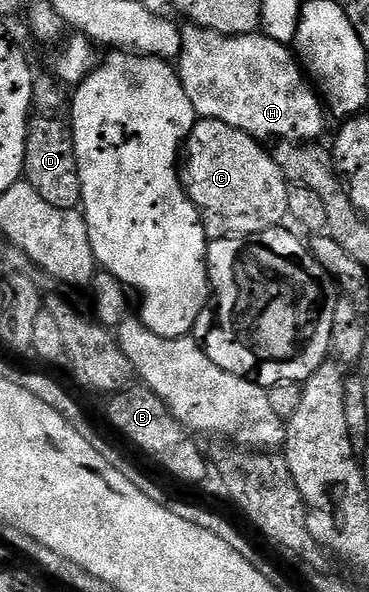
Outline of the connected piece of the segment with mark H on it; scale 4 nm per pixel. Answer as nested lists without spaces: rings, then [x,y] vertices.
[[[192,23],[186,27],[182,29],[183,45],[177,57],[177,71],[181,86],[185,86],[185,94],[189,94],[189,102],[193,102],[196,117],[225,122],[225,126],[233,126],[260,142],[315,142],[320,139],[319,135],[327,128],[328,113],[303,65],[288,45],[266,34],[222,36]]]

